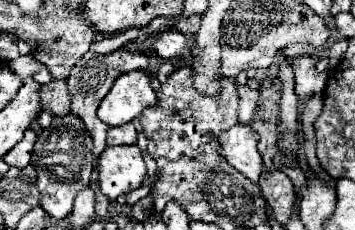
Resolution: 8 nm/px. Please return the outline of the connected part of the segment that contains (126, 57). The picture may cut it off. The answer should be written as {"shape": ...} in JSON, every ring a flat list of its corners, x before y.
{"shape":[[119,47,115,49,113,53,107,53,107,55,99,55,99,53,93,53,93,51,87,51,81,59,79,59,79,65,71,71,69,75,69,89,71,89,71,111,75,115,79,115,83,119,83,123,87,125,91,137,93,137,93,153,95,153,95,159,99,157,99,151,105,149,105,137,107,137,107,125,103,125,103,121,97,117,97,107,99,103,103,101,103,97,109,93,113,81,123,75,125,71,131,71,131,69,149,69,149,57,139,57,135,53,131,53,127,47]]}

